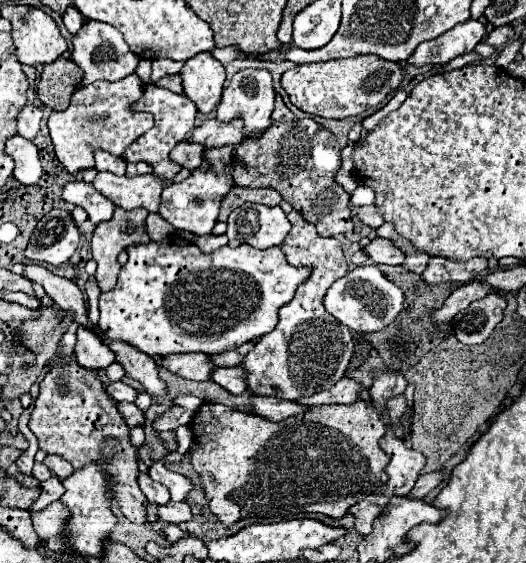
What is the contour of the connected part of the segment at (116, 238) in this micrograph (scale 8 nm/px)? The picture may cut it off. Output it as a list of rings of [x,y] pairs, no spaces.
[[[116,208],[112,220],[108,222],[100,222],[92,234],[92,256],[98,264],[98,270],[96,270],[96,280],[100,284],[100,290],[102,292],[108,292],[114,288],[116,280],[118,280],[118,272],[120,272],[120,264],[118,264],[118,254],[132,246],[132,244],[148,244],[150,242],[150,236],[146,232],[146,216],[148,216],[148,210],[146,208],[136,208],[136,210],[122,210],[122,208]]]

